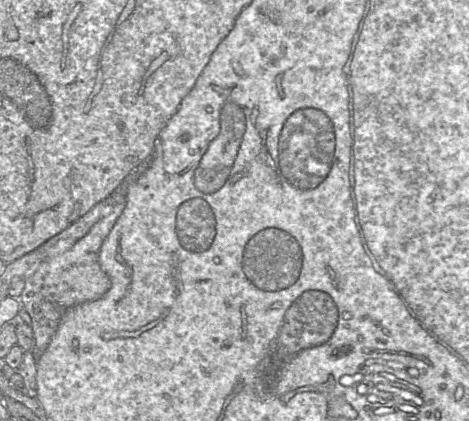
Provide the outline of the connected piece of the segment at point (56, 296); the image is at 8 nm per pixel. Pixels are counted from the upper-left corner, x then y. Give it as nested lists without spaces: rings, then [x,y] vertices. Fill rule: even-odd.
[[[119,187],[113,193],[112,209],[104,215],[89,232],[77,241],[69,250],[43,261],[39,267],[25,278],[25,288],[21,294],[24,308],[32,319],[34,346],[32,354],[38,362],[51,342],[64,313],[71,307],[100,299],[110,288],[110,278],[101,269],[99,251],[122,213],[126,197]]]

